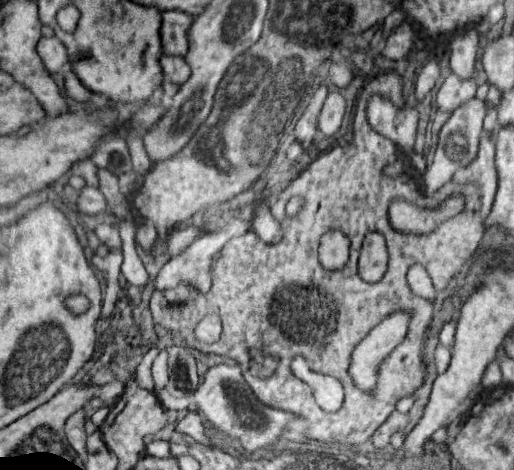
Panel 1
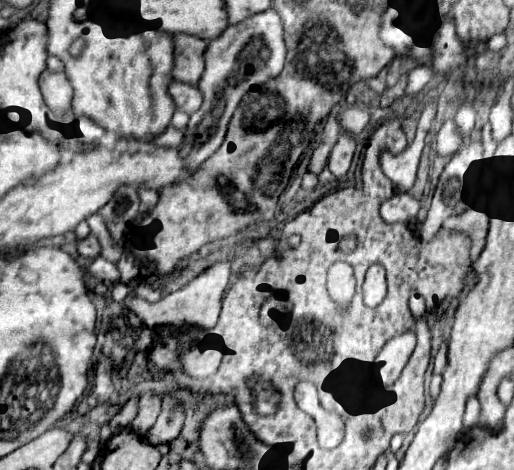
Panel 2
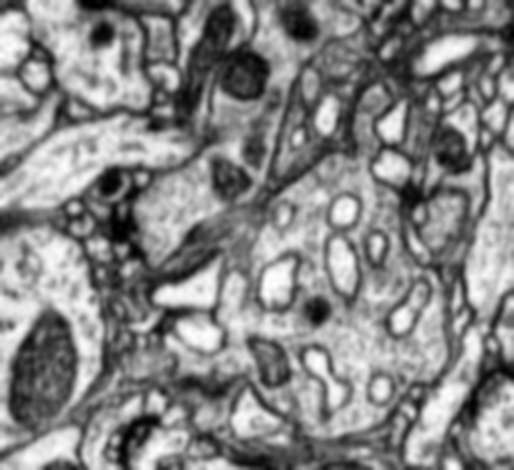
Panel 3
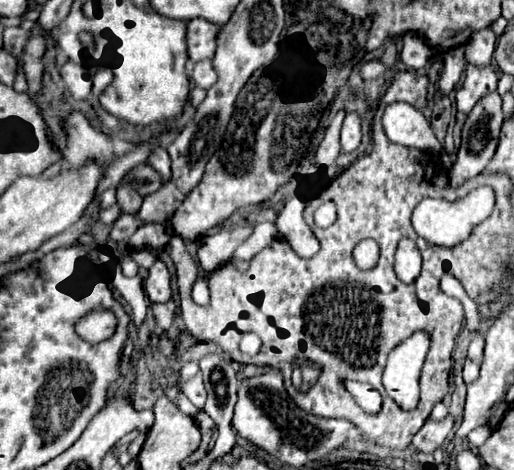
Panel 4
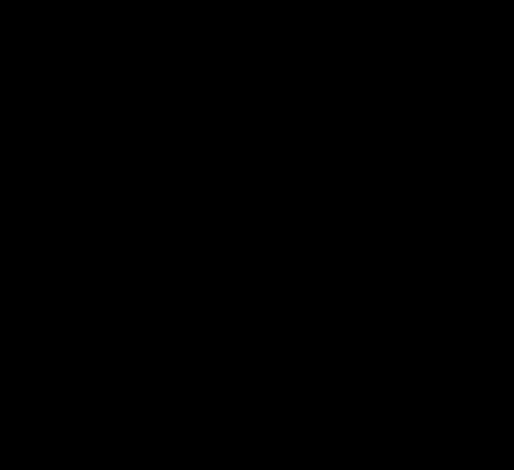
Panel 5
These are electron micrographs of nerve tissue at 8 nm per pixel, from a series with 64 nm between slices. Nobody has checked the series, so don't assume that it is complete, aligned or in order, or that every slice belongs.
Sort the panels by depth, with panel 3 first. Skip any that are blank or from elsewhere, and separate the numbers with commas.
3, 2, 1, 4

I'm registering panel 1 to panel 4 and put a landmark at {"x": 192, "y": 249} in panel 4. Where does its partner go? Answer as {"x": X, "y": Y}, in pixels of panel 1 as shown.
{"x": 162, "y": 234}

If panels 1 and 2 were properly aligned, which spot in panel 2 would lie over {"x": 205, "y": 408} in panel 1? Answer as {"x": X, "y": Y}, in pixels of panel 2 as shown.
{"x": 196, "y": 444}

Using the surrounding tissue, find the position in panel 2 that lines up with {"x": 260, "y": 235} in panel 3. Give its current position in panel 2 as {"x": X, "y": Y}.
{"x": 265, "y": 260}

